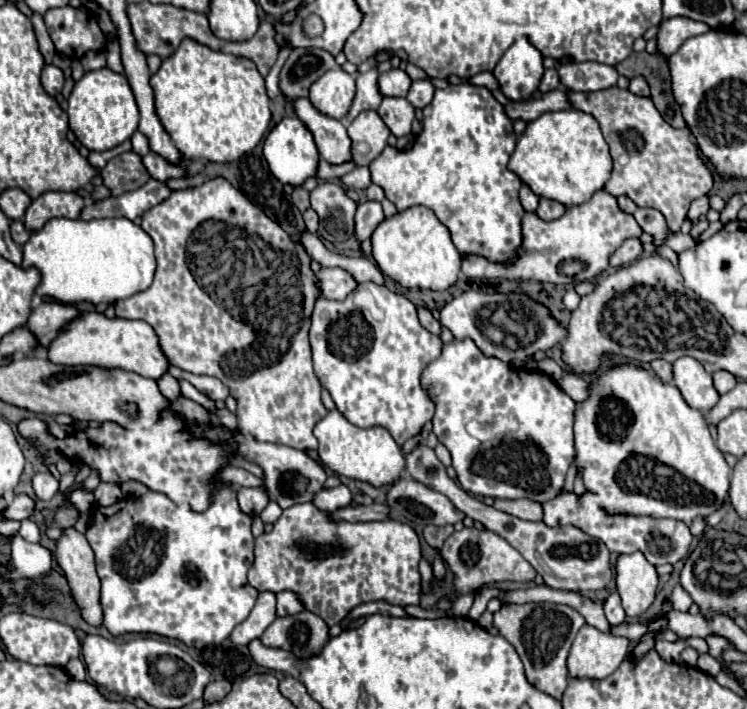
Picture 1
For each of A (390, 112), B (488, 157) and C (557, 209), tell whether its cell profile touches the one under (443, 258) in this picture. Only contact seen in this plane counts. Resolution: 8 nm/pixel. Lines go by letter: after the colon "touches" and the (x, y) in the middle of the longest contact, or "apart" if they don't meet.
A: apart
B: touches (439, 221)
C: apart

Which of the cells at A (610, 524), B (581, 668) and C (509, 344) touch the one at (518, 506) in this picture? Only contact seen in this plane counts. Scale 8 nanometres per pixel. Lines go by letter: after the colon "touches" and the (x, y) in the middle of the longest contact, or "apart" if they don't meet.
A: touches (542, 512)
B: apart
C: apart

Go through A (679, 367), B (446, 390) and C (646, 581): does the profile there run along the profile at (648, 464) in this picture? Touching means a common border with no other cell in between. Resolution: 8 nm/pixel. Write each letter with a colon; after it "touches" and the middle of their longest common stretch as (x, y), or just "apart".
A: touches (685, 400)
B: touches (573, 430)
C: apart

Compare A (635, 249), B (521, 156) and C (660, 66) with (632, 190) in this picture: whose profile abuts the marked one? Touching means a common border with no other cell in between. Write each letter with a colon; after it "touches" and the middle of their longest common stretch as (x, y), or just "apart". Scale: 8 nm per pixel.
A: apart
B: touches (603, 137)
C: touches (663, 117)

